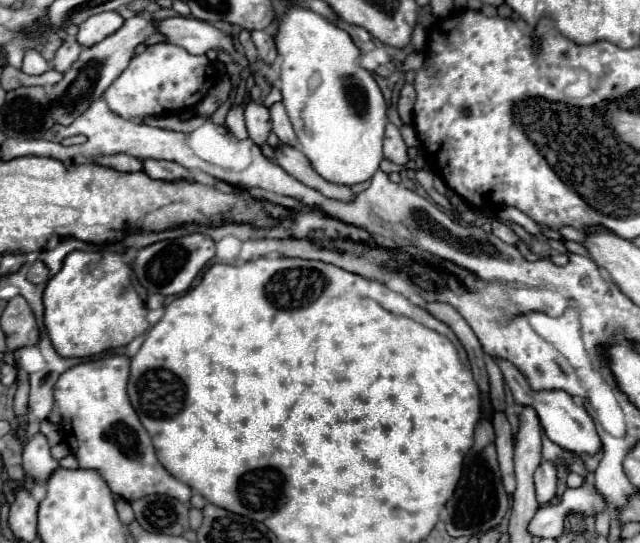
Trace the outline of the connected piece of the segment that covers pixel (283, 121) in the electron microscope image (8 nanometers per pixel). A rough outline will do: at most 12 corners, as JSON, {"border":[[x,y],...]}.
{"border":[[283,103],[269,107],[273,133],[281,143],[297,145]]}

